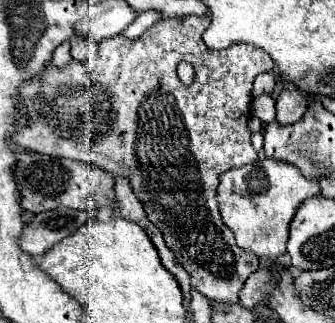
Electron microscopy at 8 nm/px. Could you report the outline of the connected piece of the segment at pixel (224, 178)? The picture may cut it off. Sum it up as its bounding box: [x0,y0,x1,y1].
[217,159,319,263]

